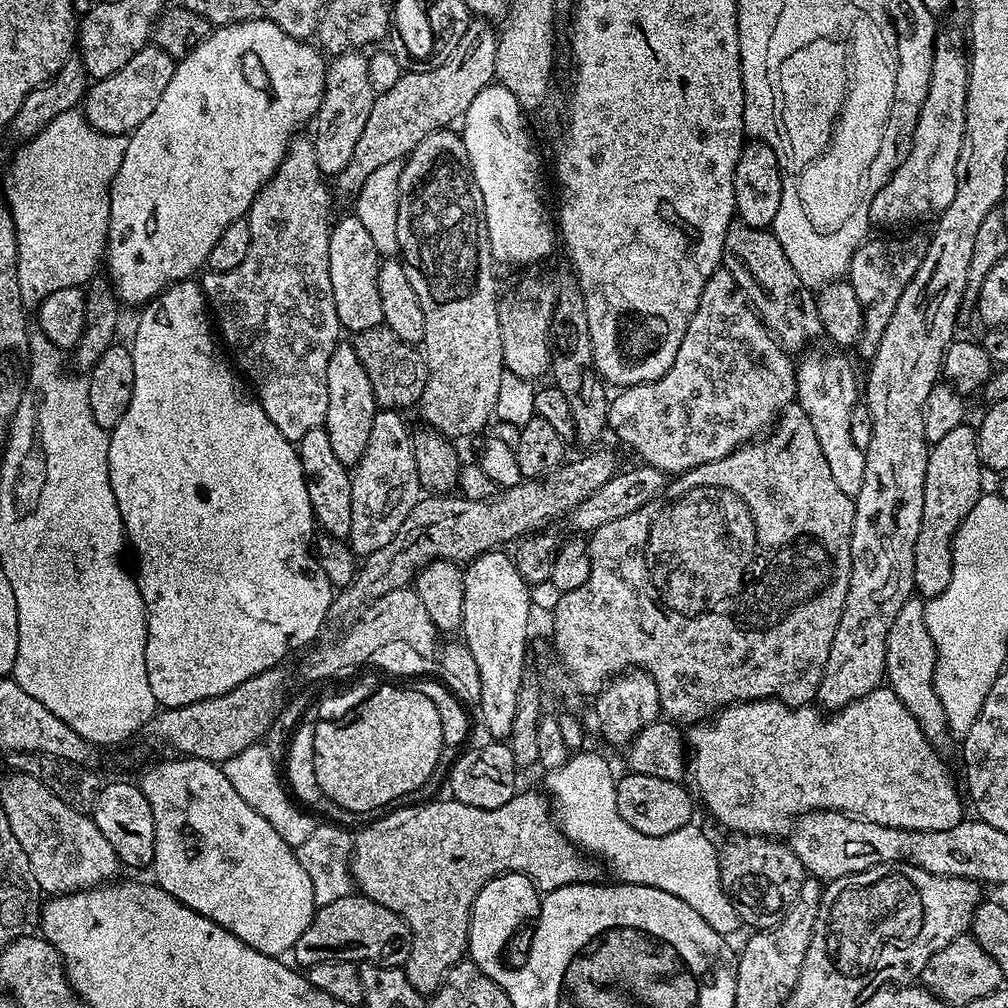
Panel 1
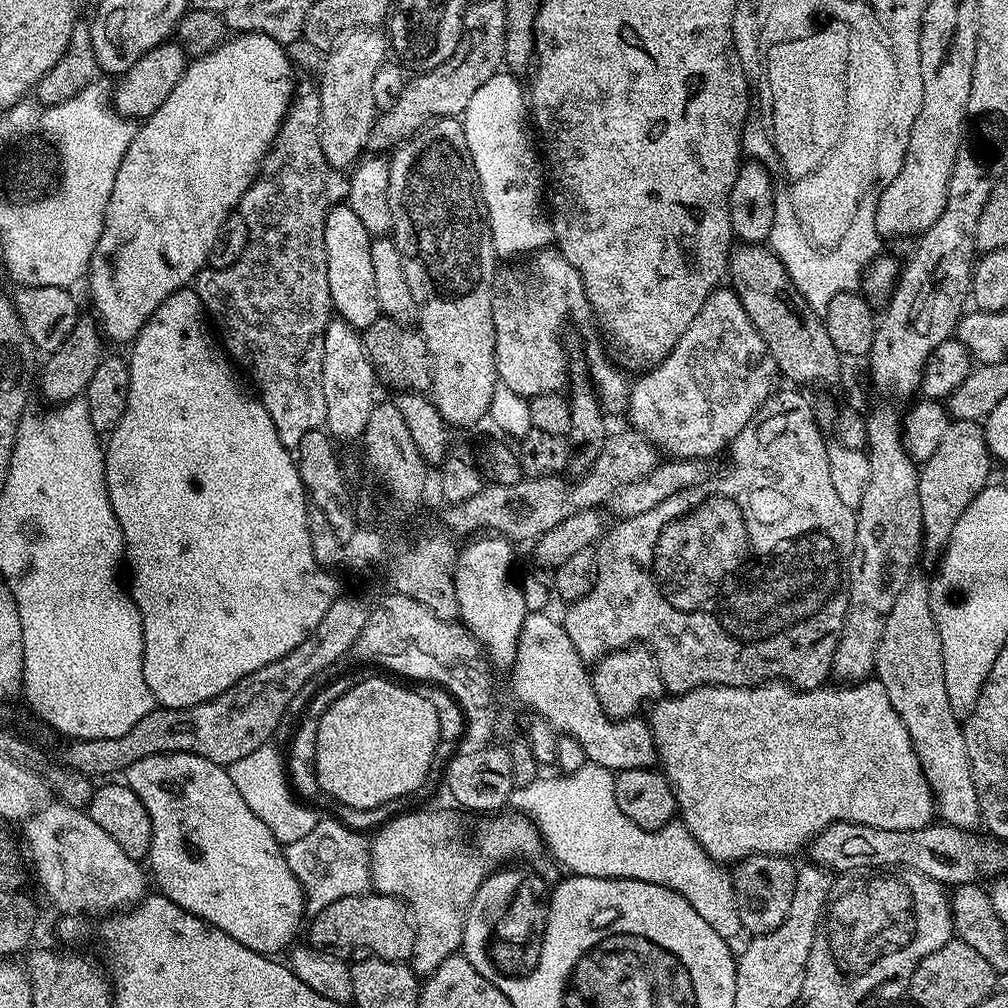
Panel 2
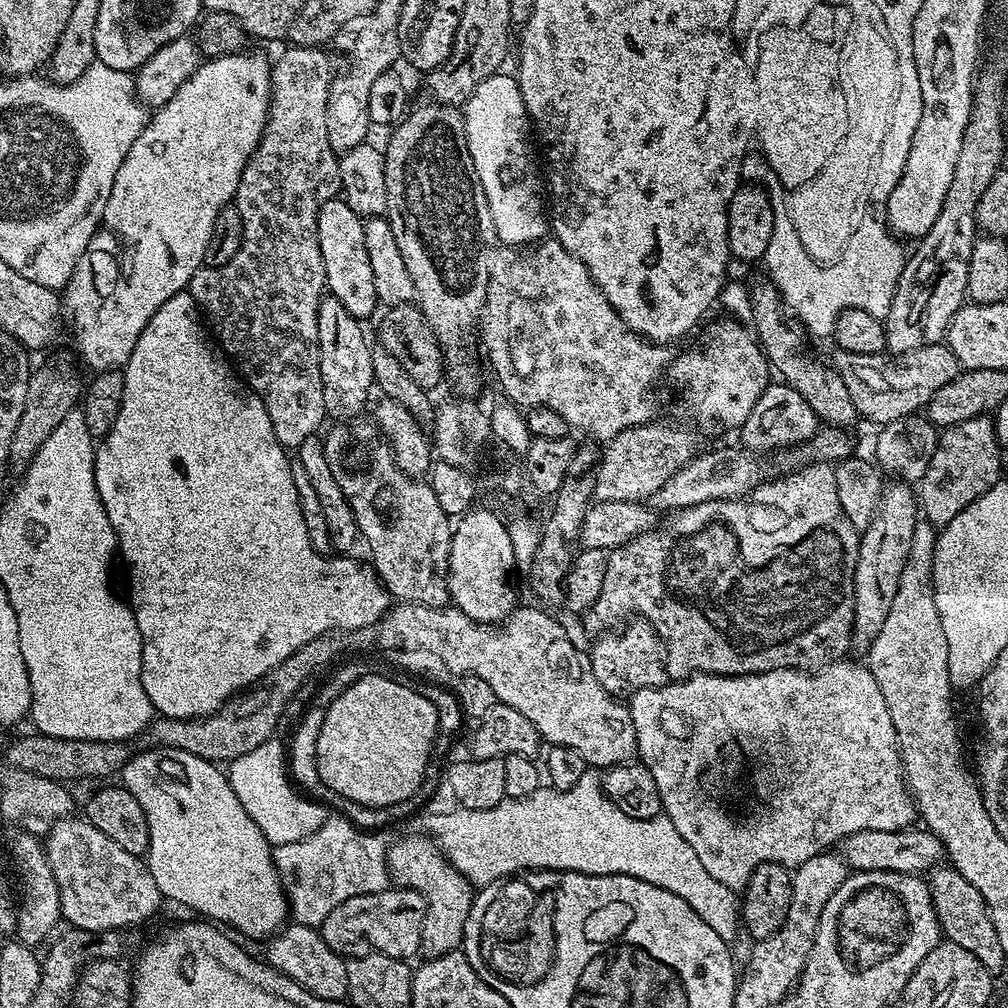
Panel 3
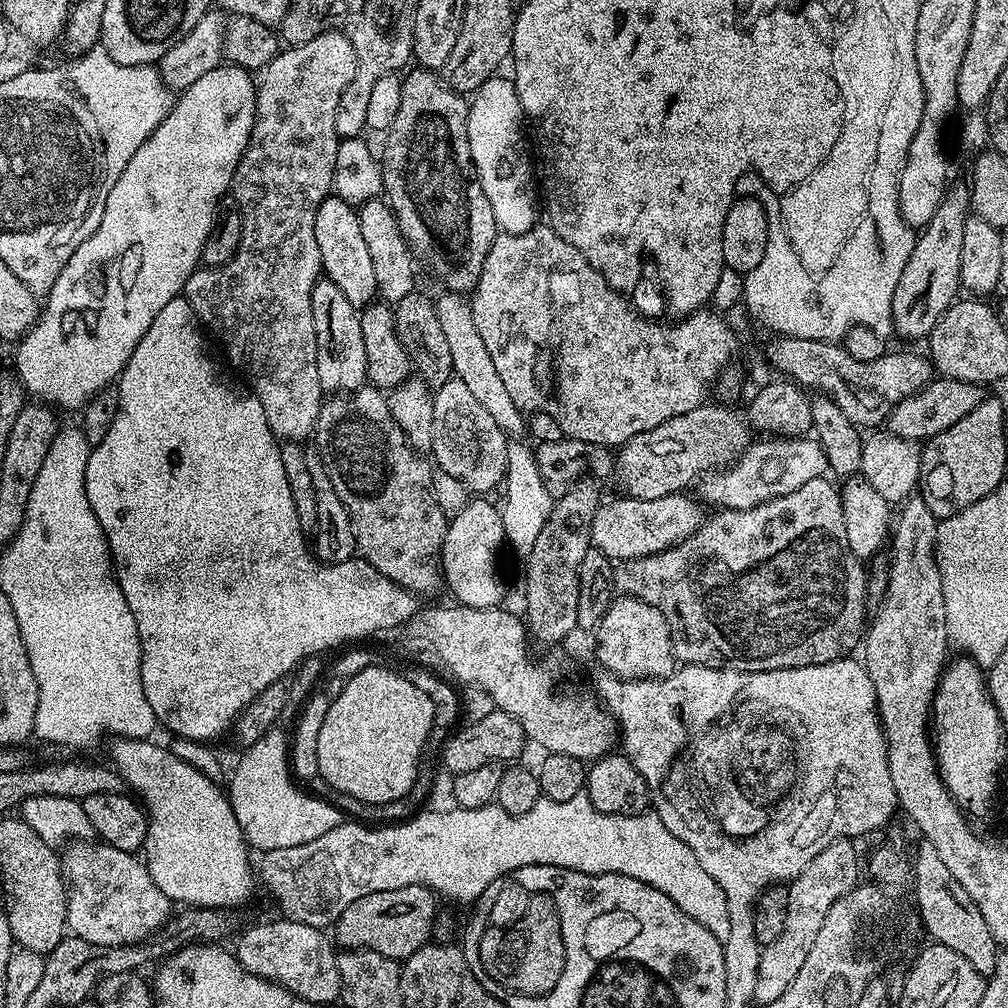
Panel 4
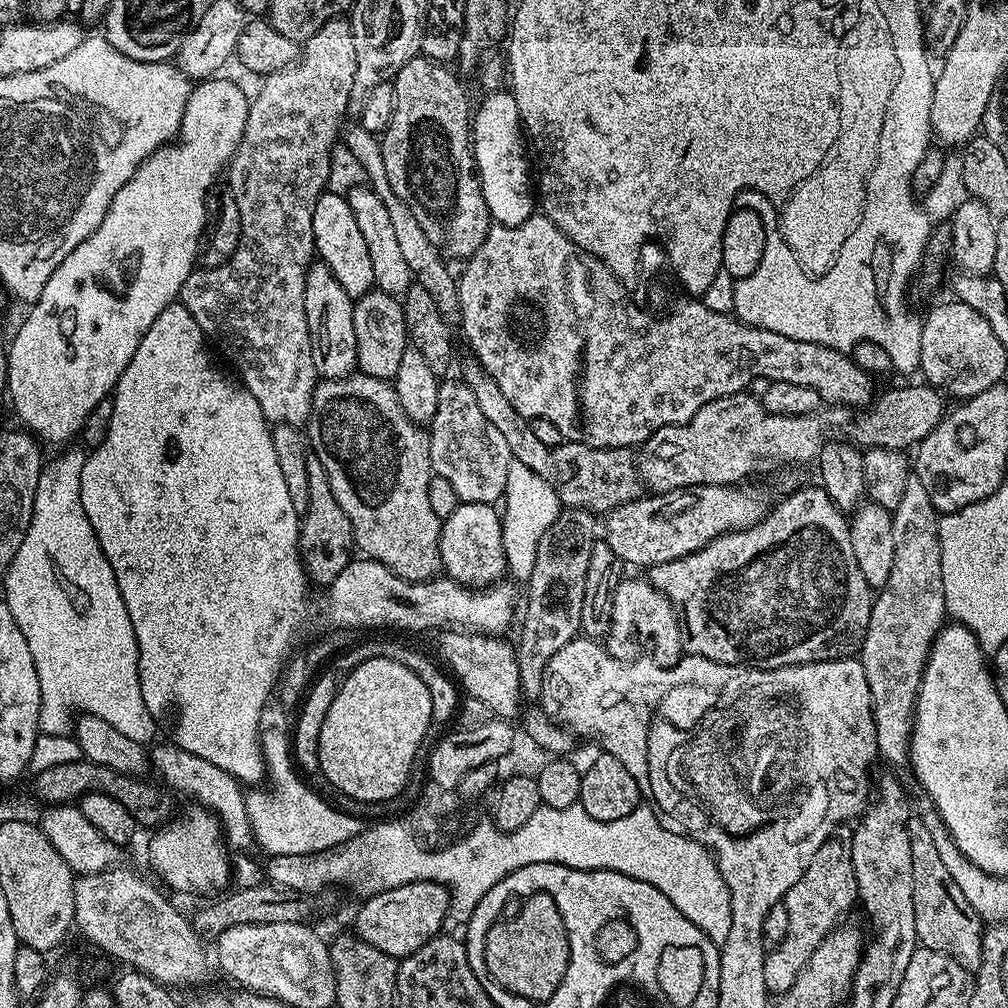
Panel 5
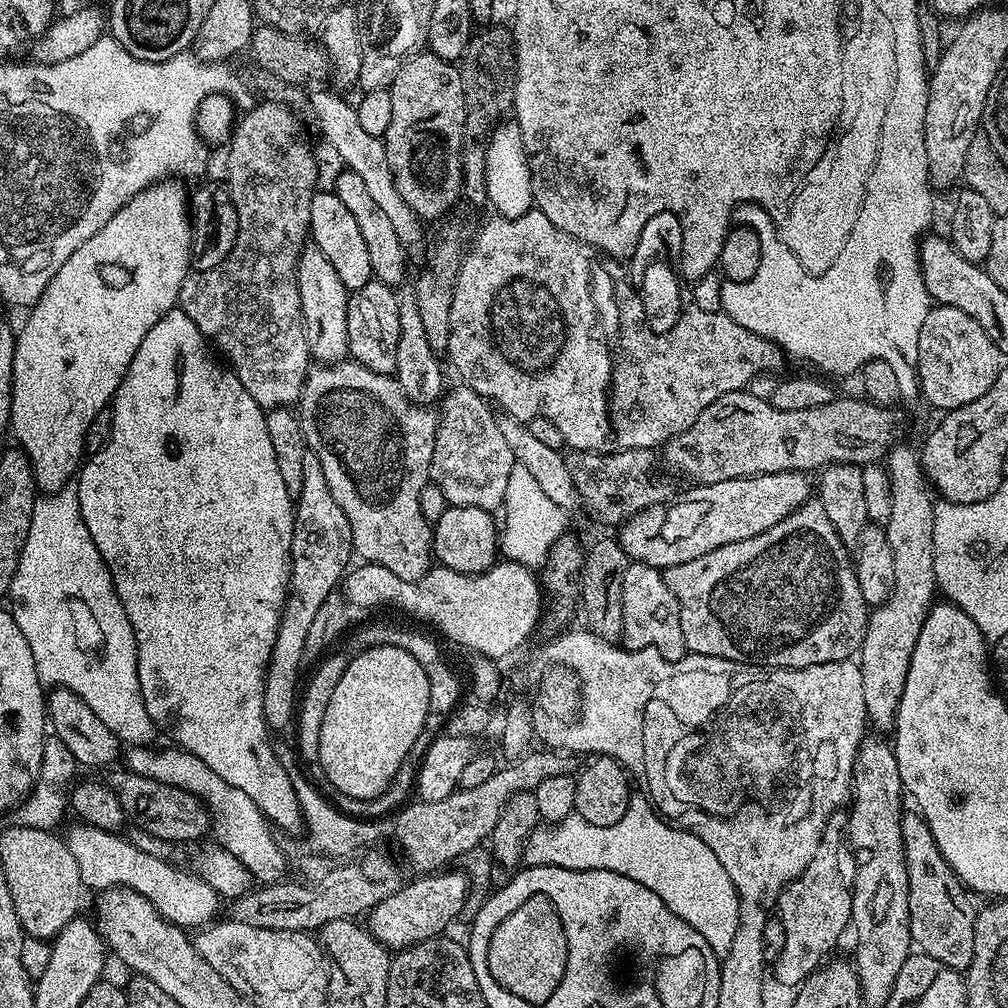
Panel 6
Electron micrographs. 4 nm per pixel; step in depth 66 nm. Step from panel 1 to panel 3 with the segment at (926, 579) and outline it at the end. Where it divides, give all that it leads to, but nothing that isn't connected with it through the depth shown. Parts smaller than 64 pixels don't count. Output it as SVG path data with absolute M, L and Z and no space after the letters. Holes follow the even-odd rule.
M991 415L970 418L943 429L930 458L930 466L926 466L926 474L918 481L918 508L923 519L933 526L946 525L950 518L958 518L970 502L1001 483L1000 451L1002 445L996 437L996 425Z

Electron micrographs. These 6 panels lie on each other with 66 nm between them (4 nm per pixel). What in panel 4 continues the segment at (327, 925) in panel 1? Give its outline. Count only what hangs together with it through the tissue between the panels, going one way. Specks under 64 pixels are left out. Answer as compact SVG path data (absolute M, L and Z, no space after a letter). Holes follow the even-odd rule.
M422 884L402 886L398 890L382 890L378 894L366 894L351 903L337 918L334 923L335 943L344 950L365 948L391 960L403 962L423 944L429 943L438 919L436 900L438 901L437 893Z

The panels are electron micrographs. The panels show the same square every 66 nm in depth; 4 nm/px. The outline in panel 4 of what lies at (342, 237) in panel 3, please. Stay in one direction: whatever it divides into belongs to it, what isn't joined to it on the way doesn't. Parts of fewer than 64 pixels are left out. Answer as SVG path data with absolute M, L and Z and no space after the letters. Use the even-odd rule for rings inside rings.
M330 194L318 206L314 218L314 238L318 238L318 254L323 275L358 310L363 310L377 299L378 293L374 282L374 266L362 239L362 226L358 226L358 211L342 198Z

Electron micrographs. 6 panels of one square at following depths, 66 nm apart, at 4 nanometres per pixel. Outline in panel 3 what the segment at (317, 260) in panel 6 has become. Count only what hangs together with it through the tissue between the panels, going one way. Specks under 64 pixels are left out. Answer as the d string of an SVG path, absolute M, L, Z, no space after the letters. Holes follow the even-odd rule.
M325 295L318 306L318 388L324 392L324 404L332 412L341 412L341 417L356 418L361 415L368 391L374 388L373 345L364 337L365 325L338 302L338 298Z

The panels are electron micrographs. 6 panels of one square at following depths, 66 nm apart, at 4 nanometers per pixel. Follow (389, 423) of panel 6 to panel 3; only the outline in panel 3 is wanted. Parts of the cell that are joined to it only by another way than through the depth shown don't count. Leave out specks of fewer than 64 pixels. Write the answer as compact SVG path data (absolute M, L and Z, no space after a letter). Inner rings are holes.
M352 418L347 422L340 422L344 424L336 424L332 429L329 430L328 433L323 433L322 439L324 442L324 449L326 450L326 462L330 465L330 470L334 474L334 478L338 481L338 486L342 486L342 494L346 494L346 502L350 502L350 510L354 514L354 518L356 519L356 530L357 533L362 537L363 543L364 540L368 543L368 552L372 557L370 557L370 563L373 568L376 569L376 575L380 577L380 580L383 582L385 588L388 589L389 596L392 597L393 601L403 602L406 604L417 604L418 606L430 606L431 608L446 608L449 607L450 597L448 594L448 559L450 558L450 542L452 541L452 530L454 527L453 521L445 514L442 510L442 506L438 506L438 498L434 498L434 490L430 490L430 486L428 485L427 479L417 478L415 476L408 476L402 471L396 464L396 459L394 458L394 454L392 453L392 447L388 445L387 440L384 439L383 436L380 435L375 423L371 419L364 420L365 418Z

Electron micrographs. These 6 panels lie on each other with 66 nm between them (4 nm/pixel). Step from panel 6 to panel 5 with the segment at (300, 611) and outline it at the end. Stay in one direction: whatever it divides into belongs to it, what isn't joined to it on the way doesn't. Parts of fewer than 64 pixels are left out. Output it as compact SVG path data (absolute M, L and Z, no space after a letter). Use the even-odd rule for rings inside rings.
M314 454L306 458L306 475L310 477L310 502L300 522L300 558L304 561L304 571L309 581L321 580L332 586L338 574L342 574L342 570L346 570L346 566L354 559L350 518L346 518L346 510L338 506L338 498L334 498L334 490L330 490L330 482L326 478L326 470Z

